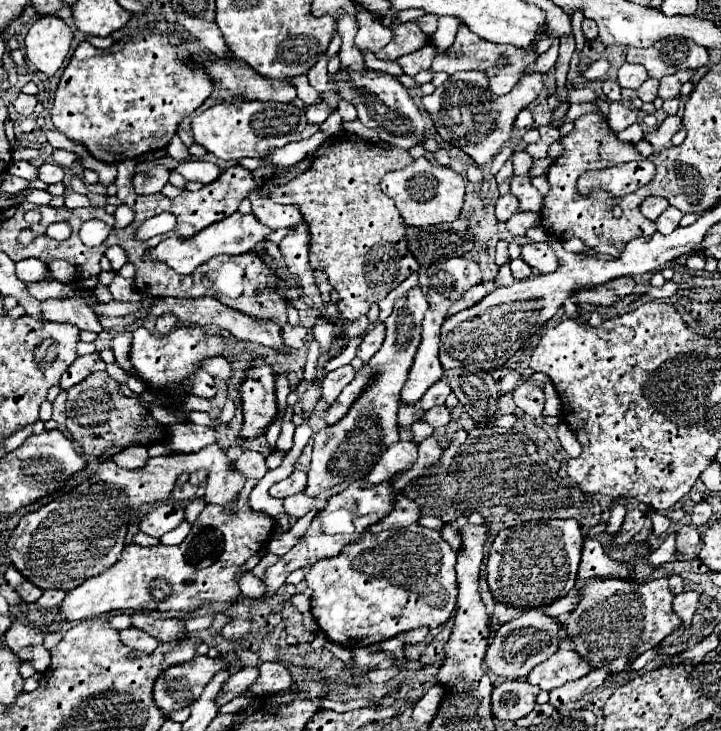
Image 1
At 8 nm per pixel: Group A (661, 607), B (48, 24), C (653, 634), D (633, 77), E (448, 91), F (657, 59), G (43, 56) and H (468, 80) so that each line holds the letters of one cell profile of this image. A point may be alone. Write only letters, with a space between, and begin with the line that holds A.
A C
B G
D
E H
F

